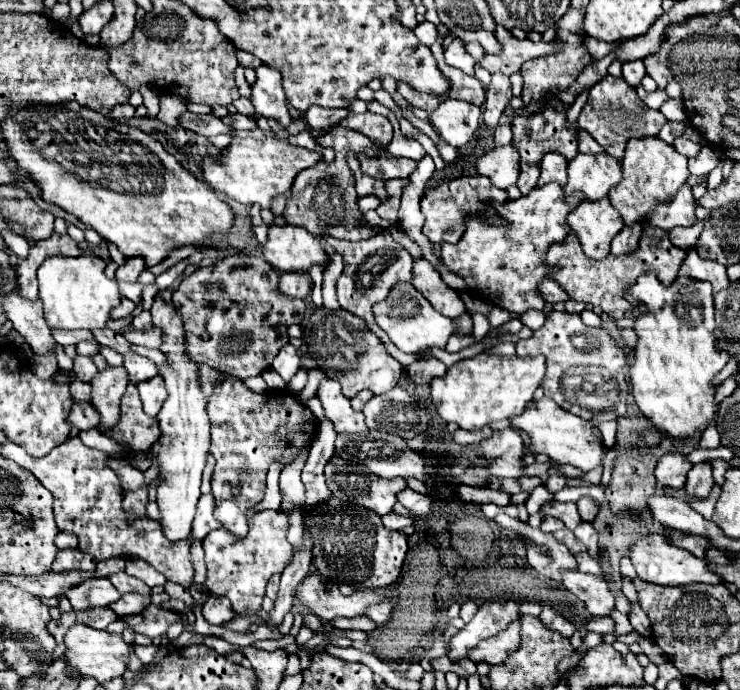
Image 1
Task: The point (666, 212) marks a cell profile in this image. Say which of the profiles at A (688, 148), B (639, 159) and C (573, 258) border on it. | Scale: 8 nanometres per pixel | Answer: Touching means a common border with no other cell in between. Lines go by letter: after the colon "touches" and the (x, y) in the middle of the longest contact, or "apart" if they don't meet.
A: apart
B: touches (662, 201)
C: touches (655, 226)

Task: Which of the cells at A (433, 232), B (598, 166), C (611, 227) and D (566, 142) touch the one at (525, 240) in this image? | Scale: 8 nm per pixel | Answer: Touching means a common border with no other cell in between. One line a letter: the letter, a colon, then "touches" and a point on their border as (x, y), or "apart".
A: touches (481, 221)
B: touches (570, 193)
C: touches (569, 213)
D: touches (530, 191)

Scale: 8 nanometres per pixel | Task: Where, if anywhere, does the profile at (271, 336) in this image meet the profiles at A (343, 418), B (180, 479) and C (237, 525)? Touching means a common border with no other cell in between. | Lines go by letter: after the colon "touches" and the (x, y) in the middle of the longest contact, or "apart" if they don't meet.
A: apart
B: touches (183, 329)
C: touches (233, 375)

